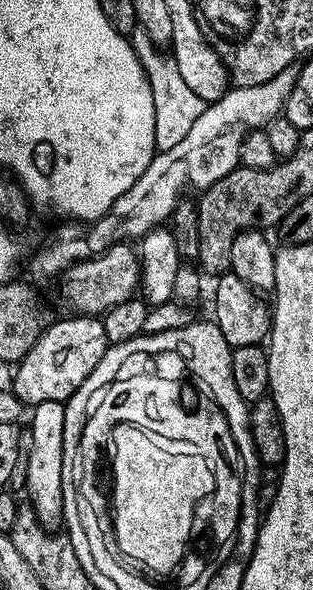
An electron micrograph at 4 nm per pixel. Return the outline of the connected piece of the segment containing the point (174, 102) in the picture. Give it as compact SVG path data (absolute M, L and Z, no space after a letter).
M136 26L130 32L129 40L133 46L133 51L137 55L137 59L141 63L141 67L144 69L145 76L148 78L148 83L151 85L152 100L155 104L155 141L157 151L169 151L178 145L182 139L185 139L187 132L189 132L197 117L201 115L207 103L191 91L191 88L181 79L177 65L173 61L166 61L160 53L162 50L151 41L146 30Z

